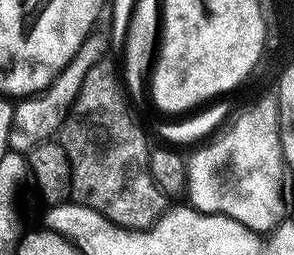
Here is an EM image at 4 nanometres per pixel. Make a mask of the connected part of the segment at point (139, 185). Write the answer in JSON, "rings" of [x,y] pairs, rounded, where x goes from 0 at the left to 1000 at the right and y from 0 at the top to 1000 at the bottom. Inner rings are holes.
{"rings":[[[333,235],[293,286],[262,388],[204,498],[197,557],[238,616],[241,776],[446,906],[486,906],[575,824],[578,780],[544,753],[510,678],[503,545],[435,424],[442,388],[412,267],[374,235]]]}

